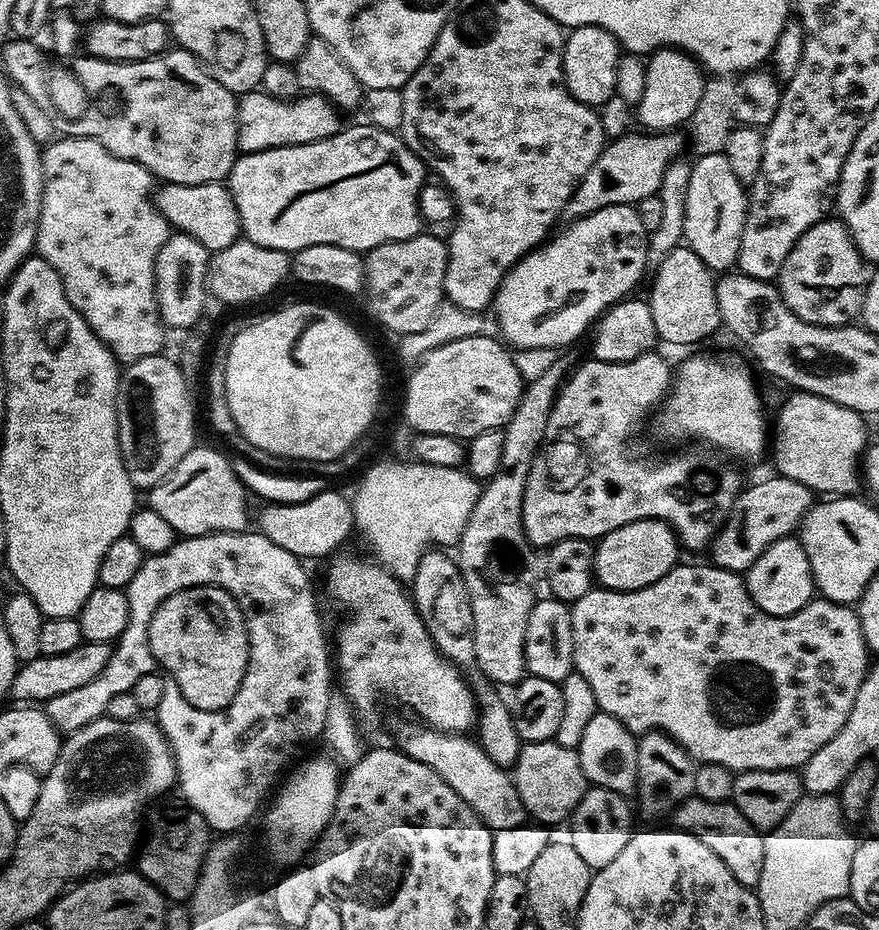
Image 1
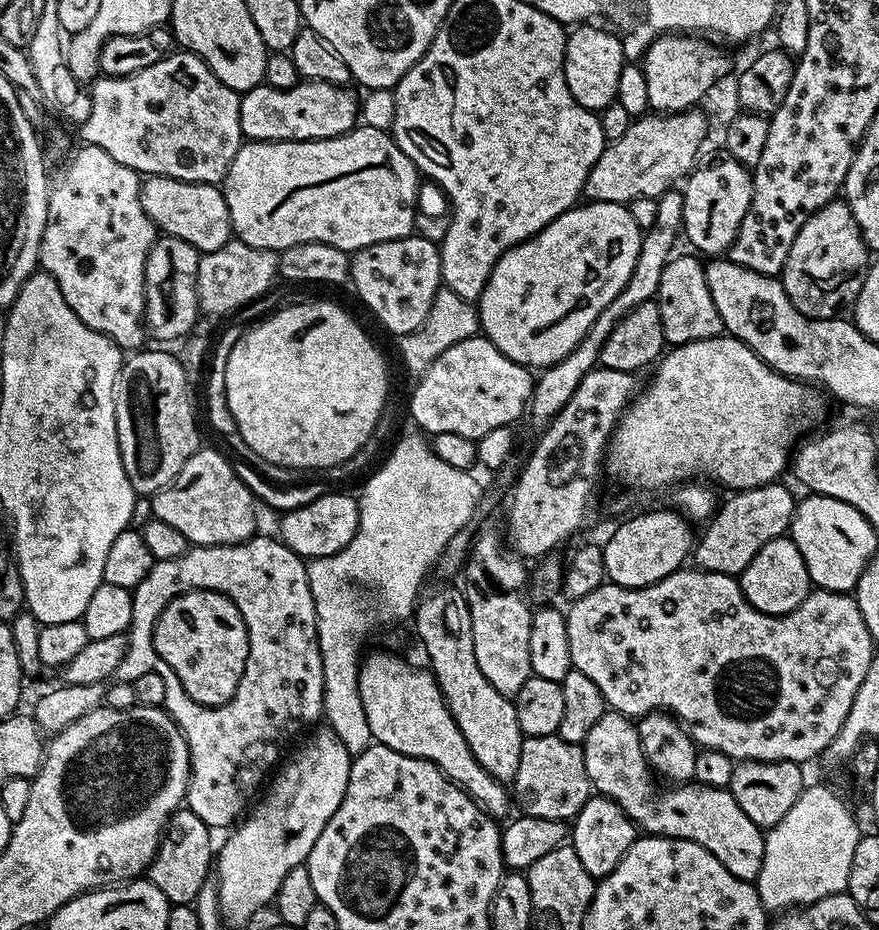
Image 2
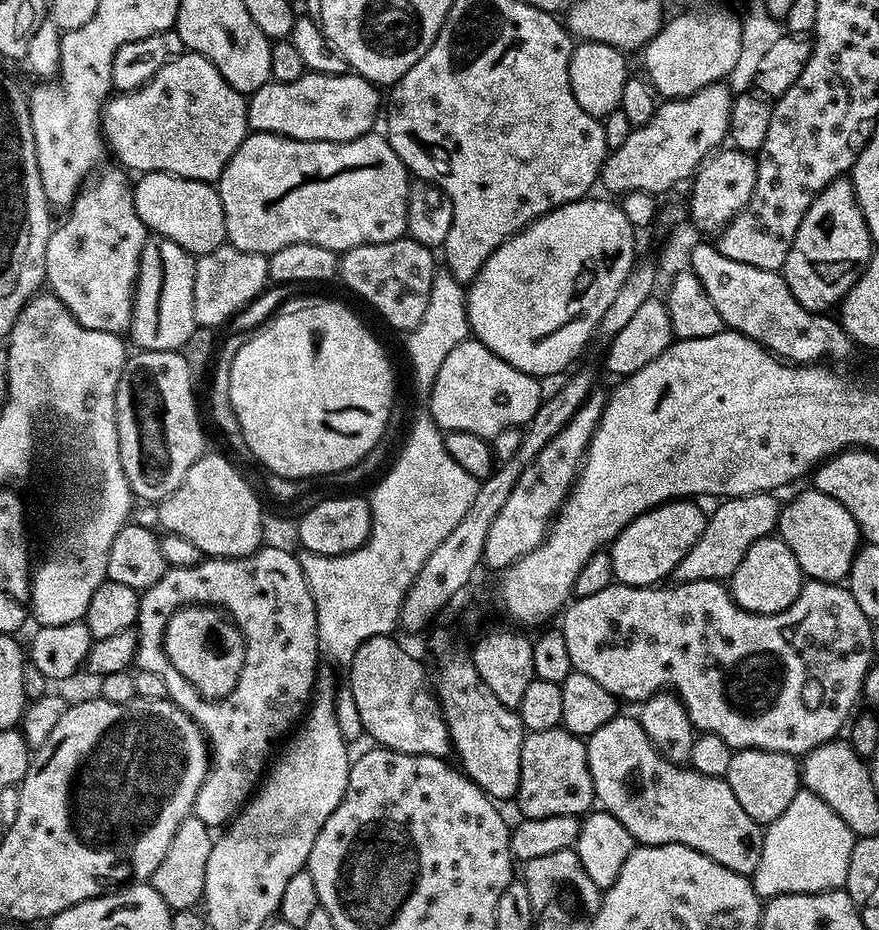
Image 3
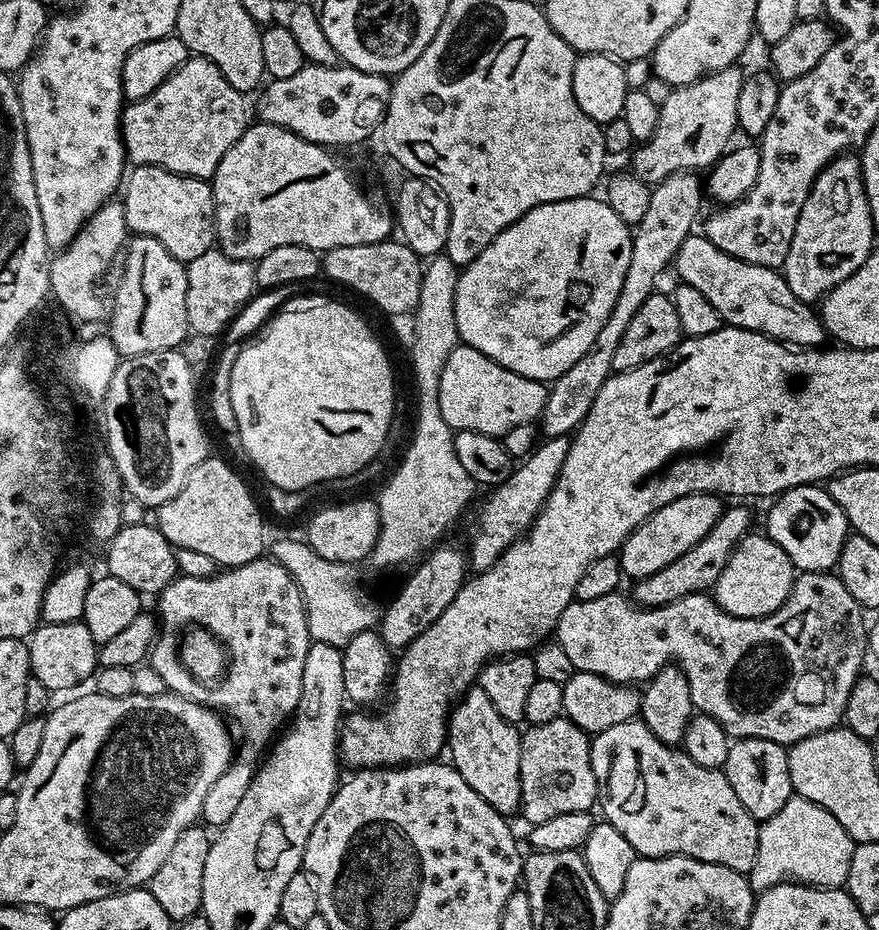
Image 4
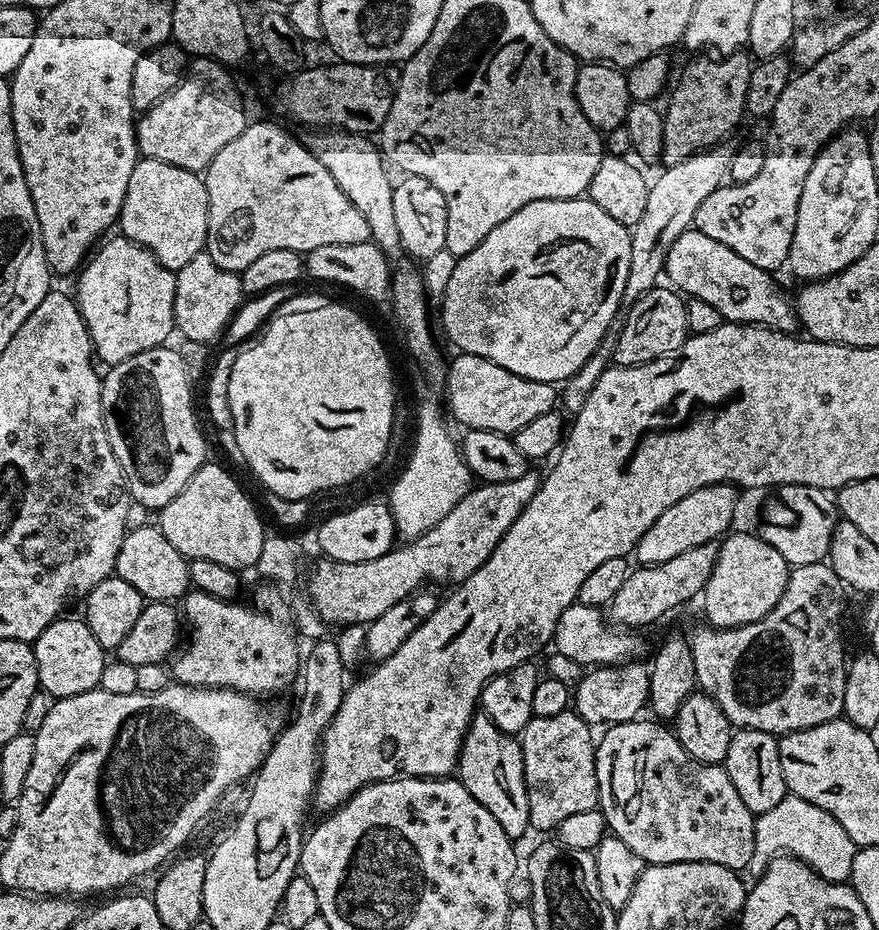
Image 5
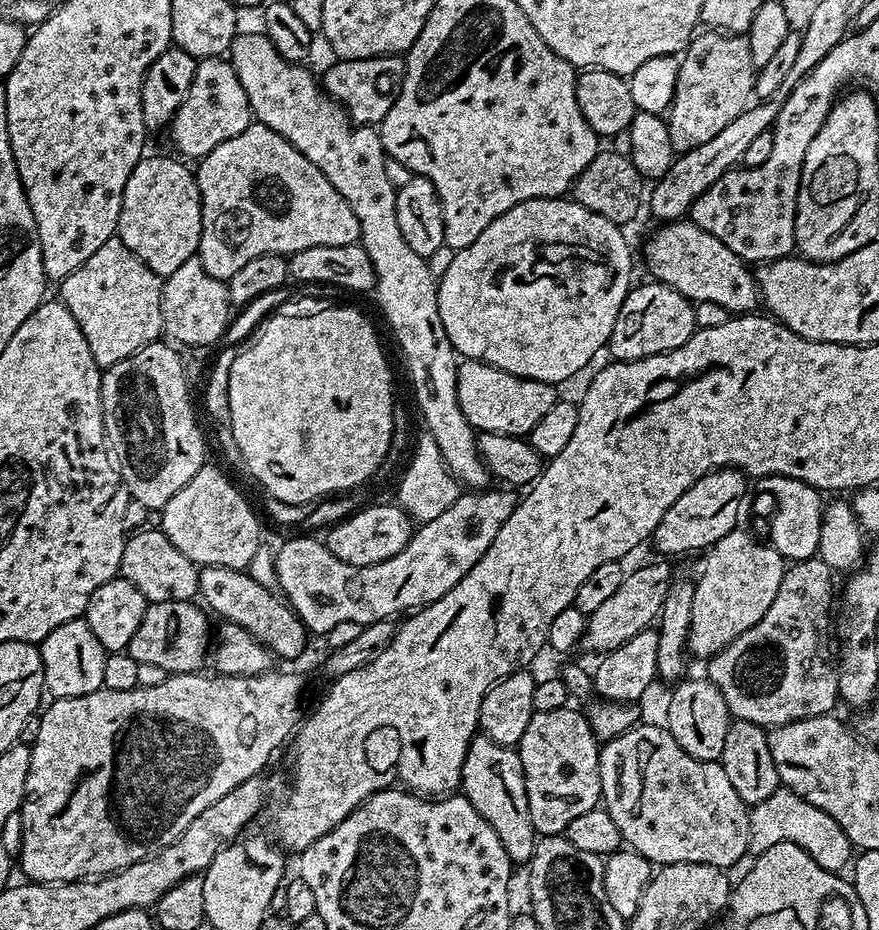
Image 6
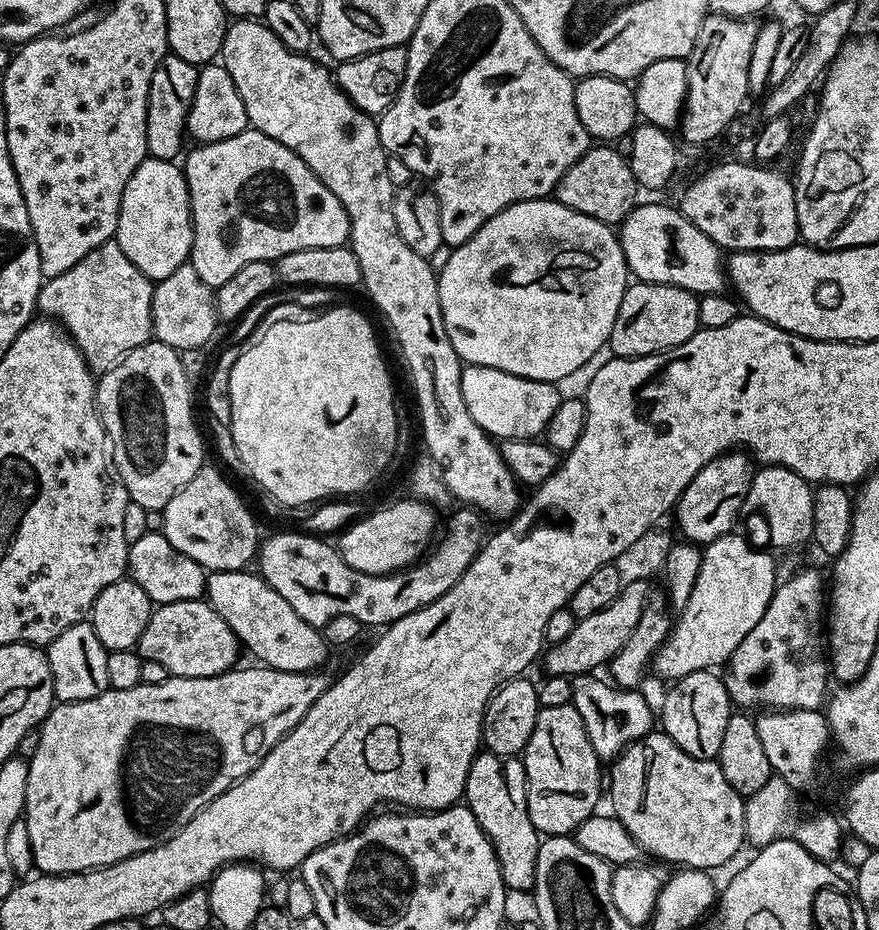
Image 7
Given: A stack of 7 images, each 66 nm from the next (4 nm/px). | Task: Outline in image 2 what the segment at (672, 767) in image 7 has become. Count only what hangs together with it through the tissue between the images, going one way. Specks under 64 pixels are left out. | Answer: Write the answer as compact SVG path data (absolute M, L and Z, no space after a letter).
M605 711L604 716L594 722L590 734L586 734L582 747L586 774L593 789L622 806L637 829L649 836L669 836L698 842L698 846L710 850L710 854L714 854L714 858L718 858L730 874L755 881L764 861L765 833L750 822L750 818L746 818L742 806L734 802L727 788L711 788L695 782L661 786L642 754L635 723L621 712Z

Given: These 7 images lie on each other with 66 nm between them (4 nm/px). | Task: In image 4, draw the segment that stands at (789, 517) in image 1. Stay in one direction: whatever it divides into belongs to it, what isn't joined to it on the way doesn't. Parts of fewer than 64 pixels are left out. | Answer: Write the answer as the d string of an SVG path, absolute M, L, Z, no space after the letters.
M725 507L718 522L714 522L714 530L710 530L710 534L706 534L706 538L702 538L702 542L690 546L690 550L686 550L686 554L682 554L682 558L674 558L674 562L670 562L670 566L658 570L658 574L650 574L646 578L635 581L635 603L646 608L657 608L674 602L678 598L686 598L695 592L707 593L709 590L715 589L718 574L722 574L722 570L726 570L726 562L730 560L730 554L736 549L741 538L749 535L751 528L748 527L751 524L752 512L750 509Z

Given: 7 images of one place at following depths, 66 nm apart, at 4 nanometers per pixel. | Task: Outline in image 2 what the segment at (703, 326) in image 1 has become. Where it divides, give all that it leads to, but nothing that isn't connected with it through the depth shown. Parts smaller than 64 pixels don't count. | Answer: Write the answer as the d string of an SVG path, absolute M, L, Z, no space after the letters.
M696 254L680 255L673 255L666 270L662 270L662 282L658 282L658 290L654 297L658 314L662 314L662 334L664 343L668 346L702 342L724 332L722 314L718 314L718 306L714 306L714 297L710 295L710 286L706 282L705 265L701 257Z

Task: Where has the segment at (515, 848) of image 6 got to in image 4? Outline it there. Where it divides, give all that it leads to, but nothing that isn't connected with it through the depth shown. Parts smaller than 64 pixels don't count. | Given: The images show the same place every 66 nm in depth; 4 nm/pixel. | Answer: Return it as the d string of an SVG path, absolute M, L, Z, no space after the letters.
M473 686L455 701L454 707L448 717L448 738L446 752L450 757L453 768L466 778L469 784L494 810L498 810L505 818L511 817L512 811L520 808L520 738L522 732L517 725L510 723L502 714L498 714L490 697L478 686Z

